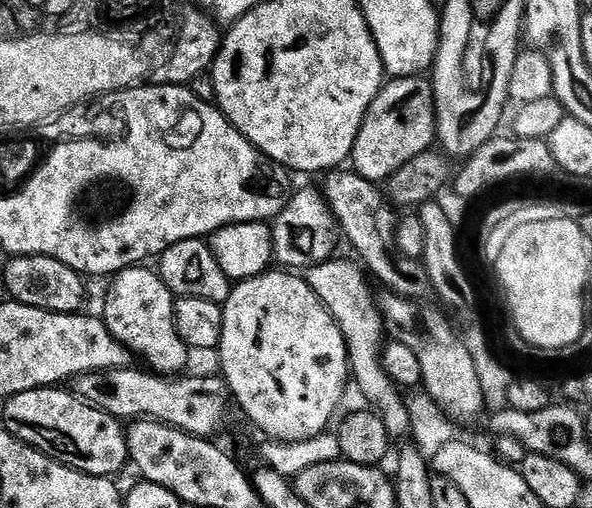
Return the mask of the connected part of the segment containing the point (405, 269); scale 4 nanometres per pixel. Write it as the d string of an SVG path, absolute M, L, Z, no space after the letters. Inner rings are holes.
M335 169L325 174L324 193L341 234L350 241L357 253L366 261L365 266L376 273L389 287L403 298L421 299L431 294L428 271L417 258L401 258L397 269L388 261L388 251L394 243L400 215L379 184L374 184L348 169ZM382 190L382 192L380 191Z

